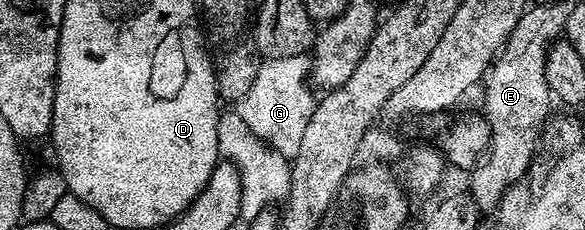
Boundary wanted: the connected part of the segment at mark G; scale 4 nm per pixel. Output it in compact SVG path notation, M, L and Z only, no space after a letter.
M306 54L265 59L256 72L256 80L252 80L252 88L248 88L236 106L252 132L289 160L300 152L304 128L308 128L308 120L316 105L316 94L308 81L310 64L311 59Z

